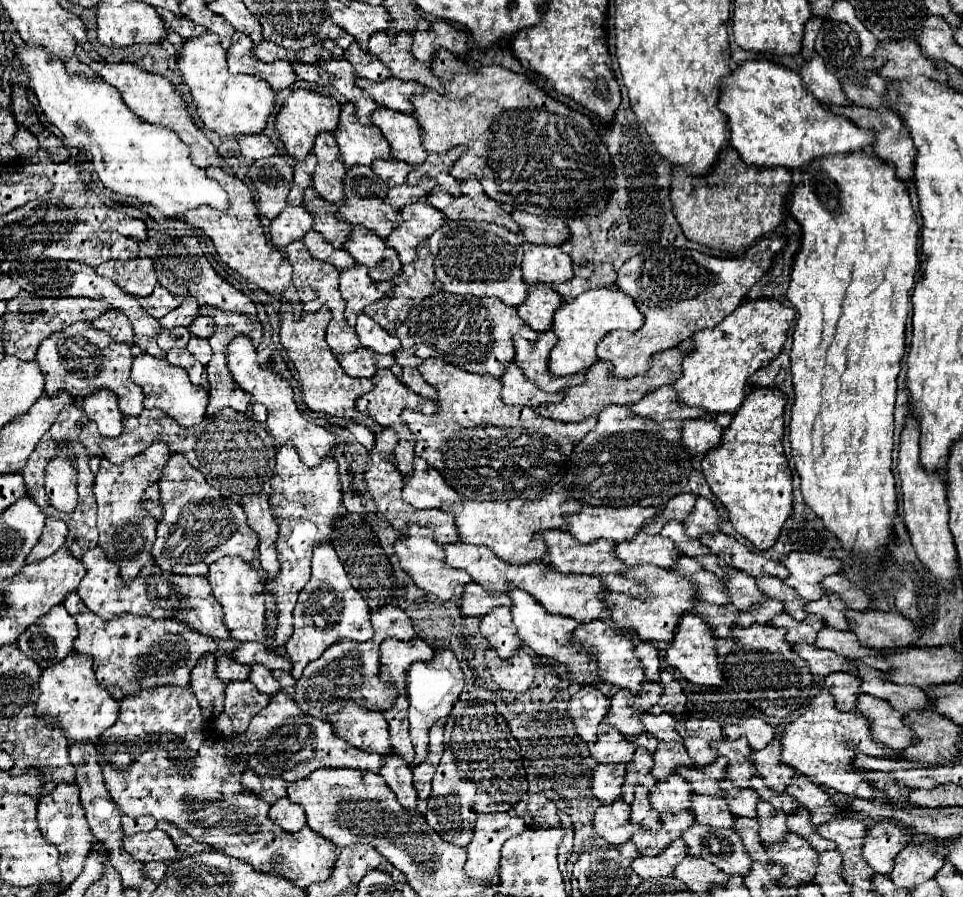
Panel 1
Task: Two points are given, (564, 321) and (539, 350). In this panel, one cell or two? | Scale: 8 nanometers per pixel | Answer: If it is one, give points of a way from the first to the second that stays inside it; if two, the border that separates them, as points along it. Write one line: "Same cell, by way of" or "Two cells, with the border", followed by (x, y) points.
Two cells, with the border (553, 330), (553, 332), (558, 336), (558, 344), (552, 349), (552, 352), (550, 353), (550, 371), (557, 376), (577, 377), (578, 375), (583, 375)

